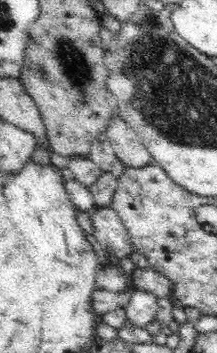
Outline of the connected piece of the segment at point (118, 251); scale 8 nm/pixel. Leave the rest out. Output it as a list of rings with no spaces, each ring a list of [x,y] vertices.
[[[110,207],[95,209],[91,217],[93,220],[92,234],[106,254],[122,259],[135,253],[130,233],[118,214]]]

